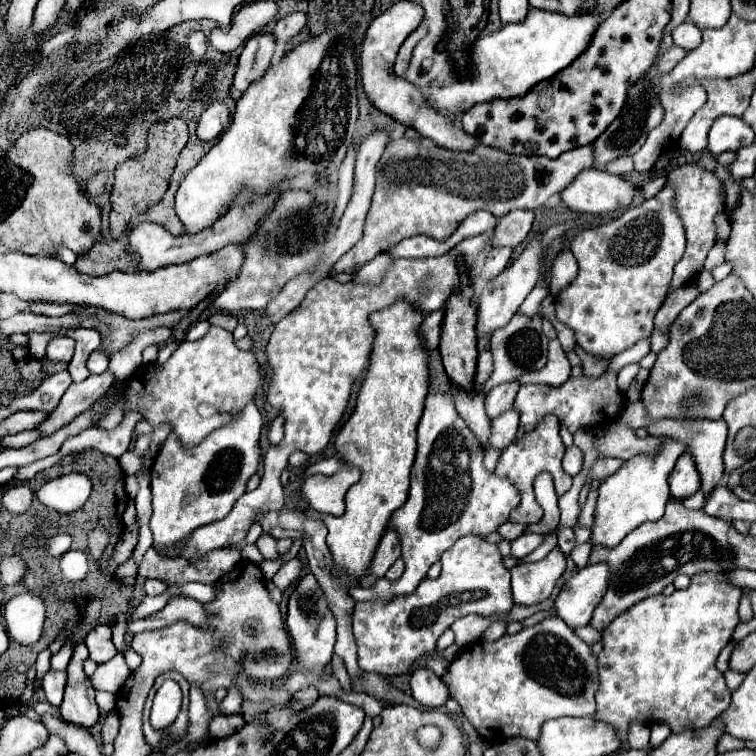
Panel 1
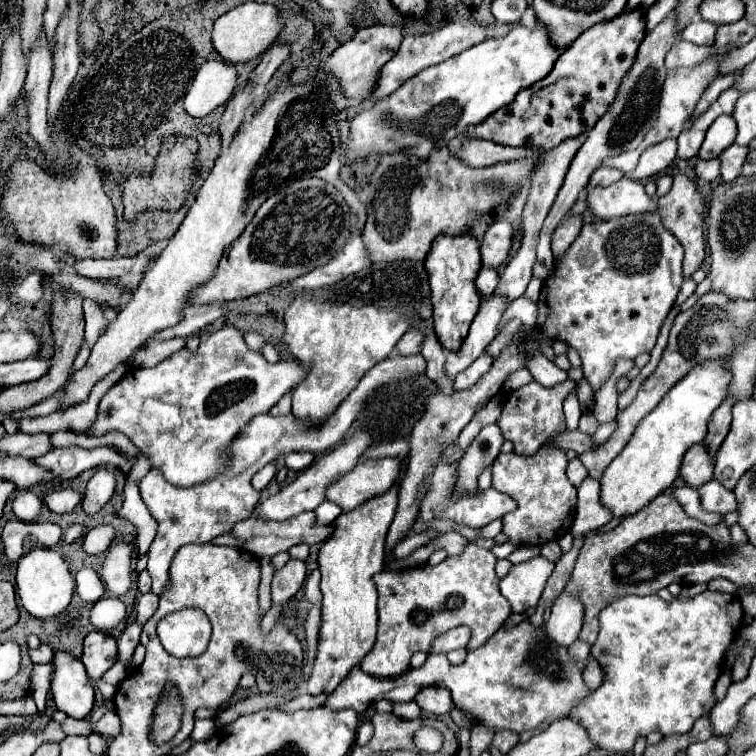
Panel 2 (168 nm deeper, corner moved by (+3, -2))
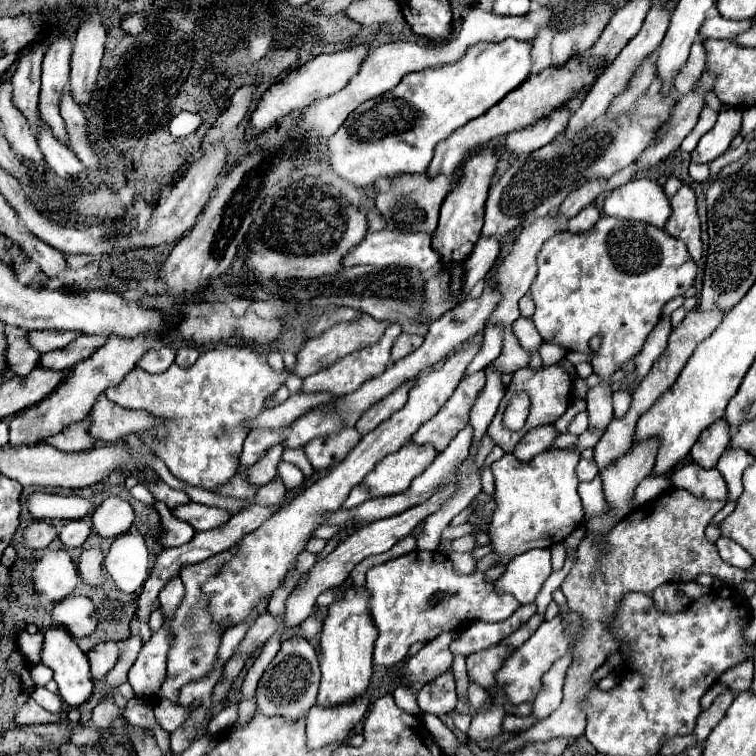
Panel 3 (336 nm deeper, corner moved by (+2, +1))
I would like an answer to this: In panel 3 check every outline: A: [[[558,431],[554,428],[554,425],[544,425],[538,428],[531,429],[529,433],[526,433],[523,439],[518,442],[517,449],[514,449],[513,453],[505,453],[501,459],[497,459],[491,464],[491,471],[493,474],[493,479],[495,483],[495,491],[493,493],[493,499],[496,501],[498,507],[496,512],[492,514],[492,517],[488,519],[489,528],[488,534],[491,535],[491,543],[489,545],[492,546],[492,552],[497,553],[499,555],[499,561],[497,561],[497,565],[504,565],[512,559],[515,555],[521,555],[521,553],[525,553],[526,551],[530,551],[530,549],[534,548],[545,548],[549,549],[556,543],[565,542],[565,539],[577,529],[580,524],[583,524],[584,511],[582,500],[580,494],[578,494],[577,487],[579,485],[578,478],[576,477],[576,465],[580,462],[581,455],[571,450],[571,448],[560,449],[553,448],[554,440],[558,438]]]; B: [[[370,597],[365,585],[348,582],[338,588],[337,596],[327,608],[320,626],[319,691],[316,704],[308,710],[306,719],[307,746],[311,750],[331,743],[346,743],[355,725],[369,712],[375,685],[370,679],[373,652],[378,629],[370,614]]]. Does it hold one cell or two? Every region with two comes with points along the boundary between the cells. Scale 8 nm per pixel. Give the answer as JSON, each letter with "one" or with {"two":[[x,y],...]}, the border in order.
{"A":{"two":[[552,448],[534,456],[530,460],[520,460],[512,455]]},"B":{"two":[[372,683],[361,695],[340,704],[329,706],[316,704]]}}

